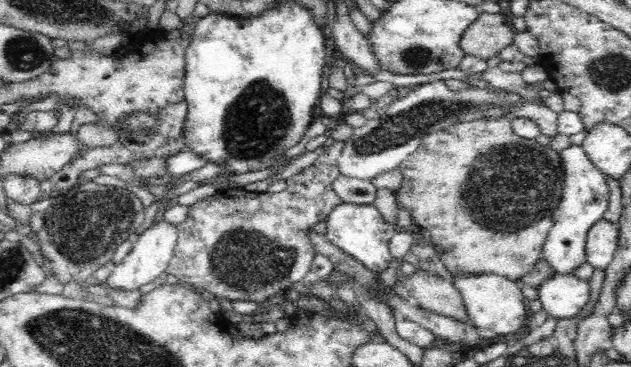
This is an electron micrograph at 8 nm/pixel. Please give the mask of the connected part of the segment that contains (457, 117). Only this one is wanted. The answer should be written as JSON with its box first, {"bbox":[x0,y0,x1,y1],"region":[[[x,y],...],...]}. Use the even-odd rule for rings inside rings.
{"bbox":[338,79,523,181],"region":[[[443,79],[421,84],[402,99],[394,99],[377,119],[369,119],[363,127],[354,129],[350,138],[344,141],[345,147],[338,156],[338,170],[345,177],[372,181],[377,175],[398,168],[423,139],[435,131],[481,119],[511,118],[521,105],[523,99],[514,92],[499,94],[473,86],[451,91]]]}

